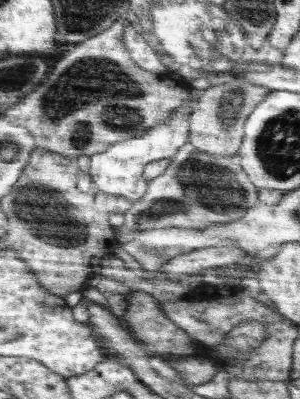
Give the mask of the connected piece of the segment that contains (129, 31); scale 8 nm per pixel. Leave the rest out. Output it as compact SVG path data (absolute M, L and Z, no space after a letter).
M128 22L125 25L122 43L130 56L130 59L146 71L152 73L162 73L162 71L168 71L164 69L164 65L160 62L160 53L156 53L144 39L148 39L148 35L141 35L134 30L132 24Z

